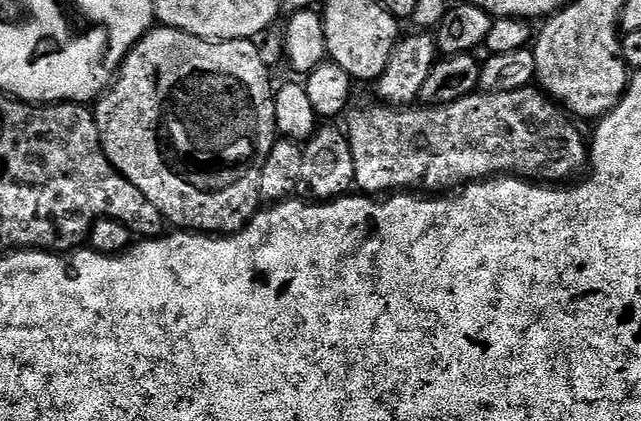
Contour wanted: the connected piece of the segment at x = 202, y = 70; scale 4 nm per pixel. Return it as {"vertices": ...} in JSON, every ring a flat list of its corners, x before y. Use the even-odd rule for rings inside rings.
{"vertices":[[153,27,151,32,145,34,137,44,126,54,120,63,120,71,112,81,107,92,95,101,94,111,98,138,102,142,102,150,106,158,117,172,121,172,128,181,163,214,165,221,172,224,173,229,191,232,193,234,231,234,241,232,252,221,261,207,258,181,262,178,262,166,266,166,266,158,270,158,270,150,276,144,278,133,276,131,276,115,274,114,274,83,270,66,264,60,261,45,255,39,250,40,203,40,197,36,186,34,177,28]]}

